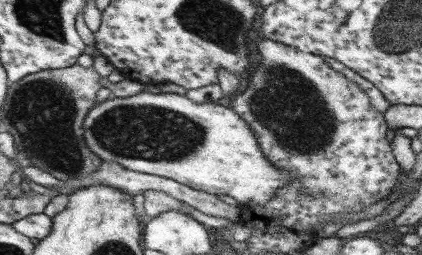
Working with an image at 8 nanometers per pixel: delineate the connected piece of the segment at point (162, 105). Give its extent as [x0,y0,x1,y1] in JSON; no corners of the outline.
[83,91,289,207]

